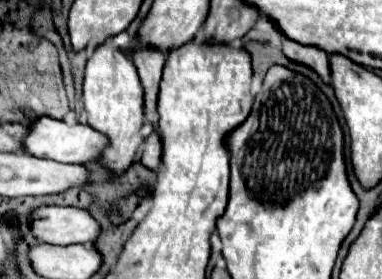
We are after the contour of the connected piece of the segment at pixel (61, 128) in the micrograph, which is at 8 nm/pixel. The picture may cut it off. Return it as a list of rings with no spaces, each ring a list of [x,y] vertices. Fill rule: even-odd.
[[[37,117],[27,125],[29,133],[23,137],[23,149],[29,155],[41,157],[41,159],[53,159],[57,163],[89,163],[89,161],[97,161],[99,155],[103,151],[103,147],[107,145],[107,139],[97,133],[95,129],[91,129],[89,125],[67,125],[65,121],[57,121],[51,117]]]

